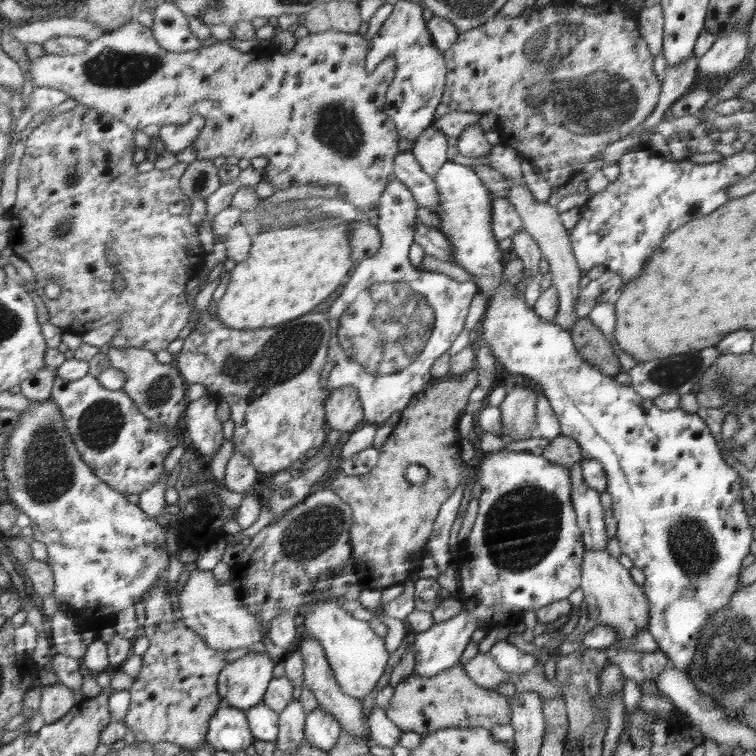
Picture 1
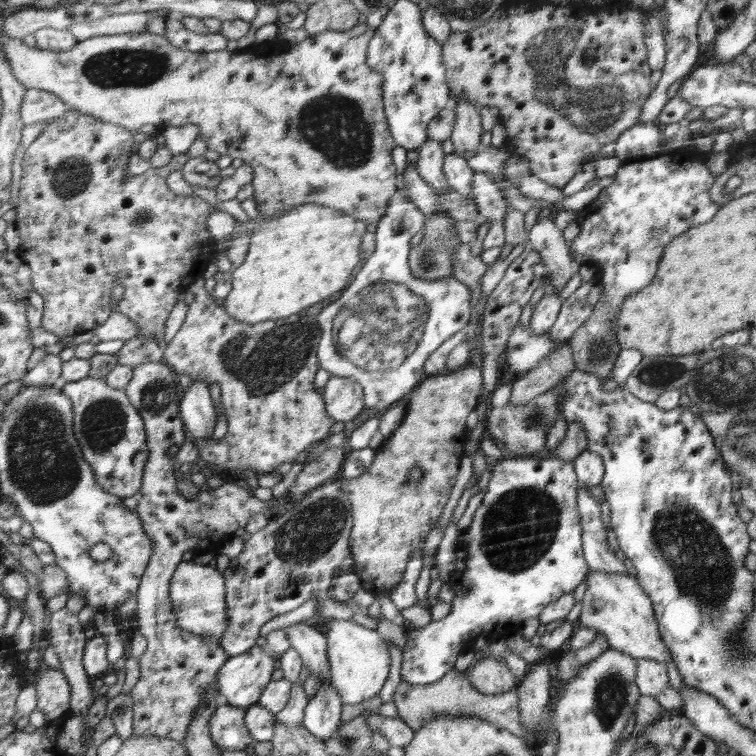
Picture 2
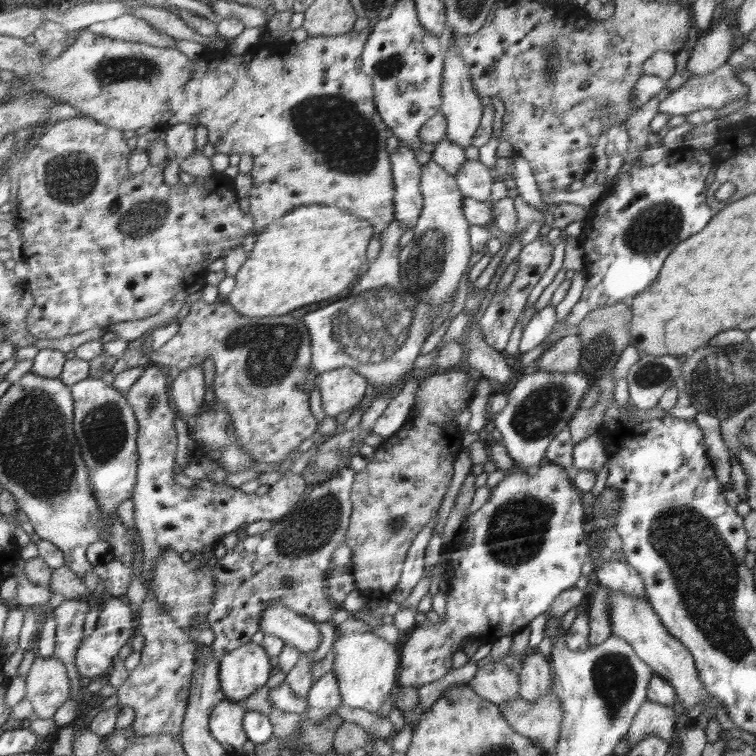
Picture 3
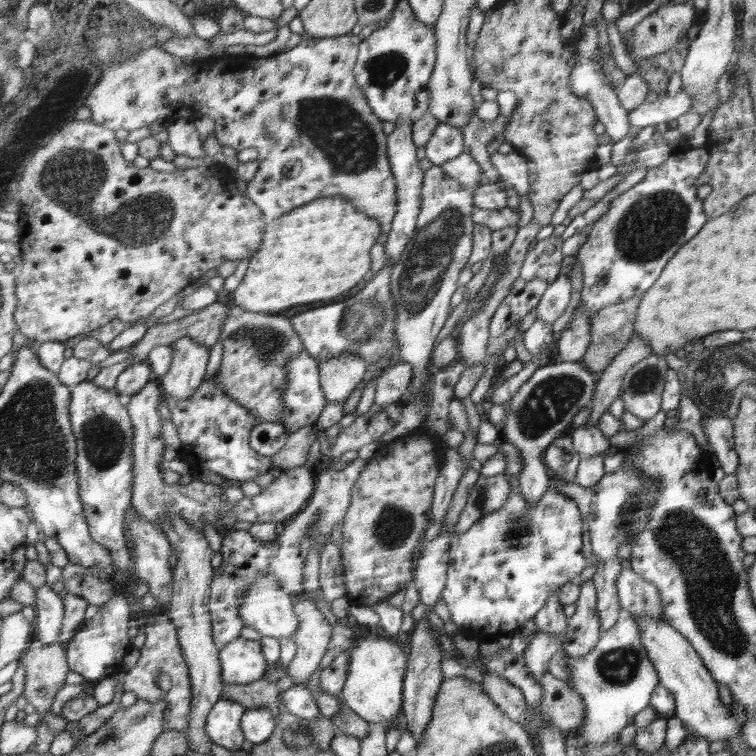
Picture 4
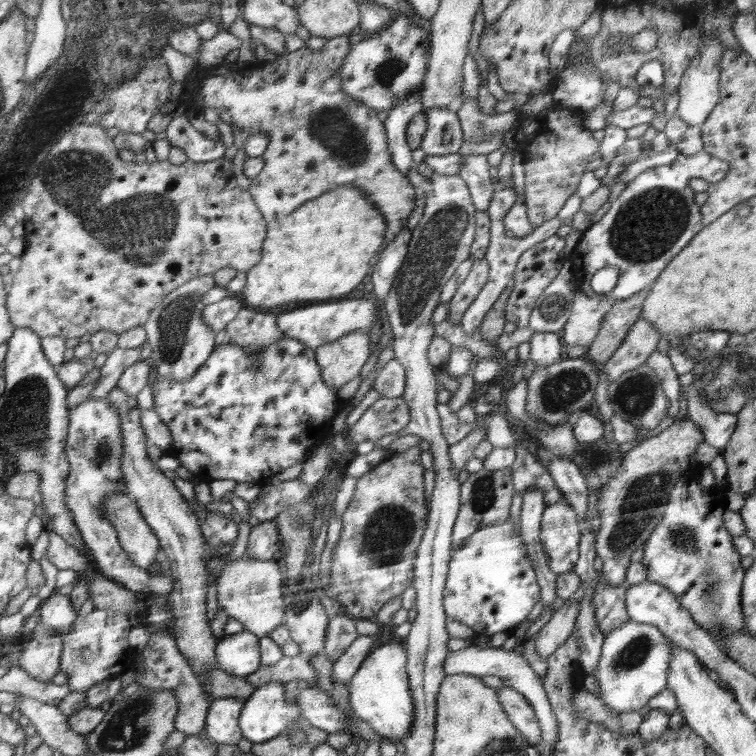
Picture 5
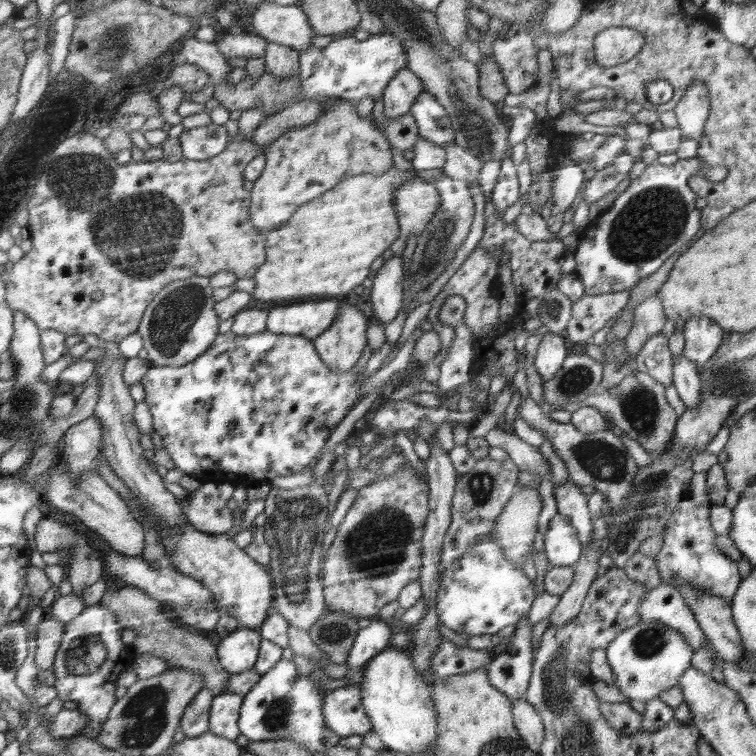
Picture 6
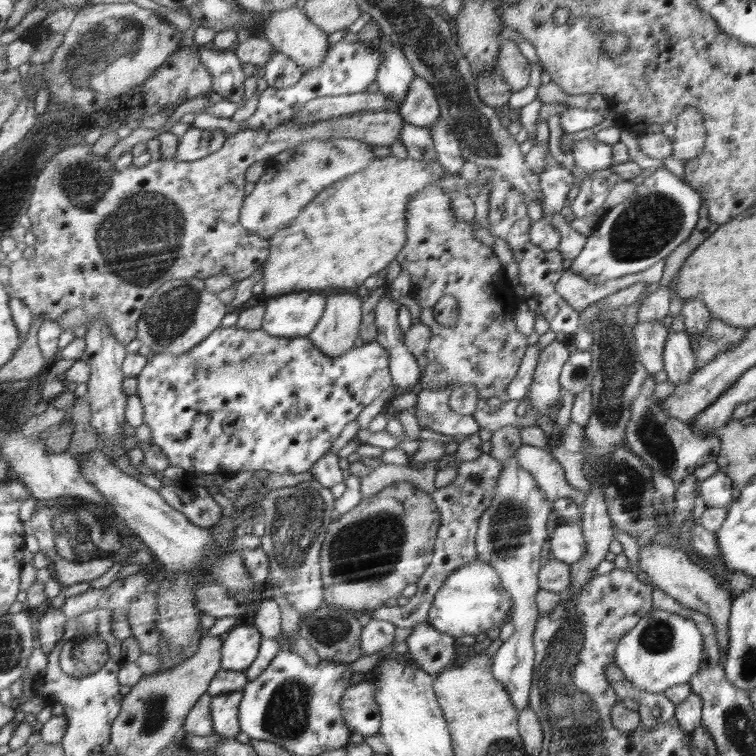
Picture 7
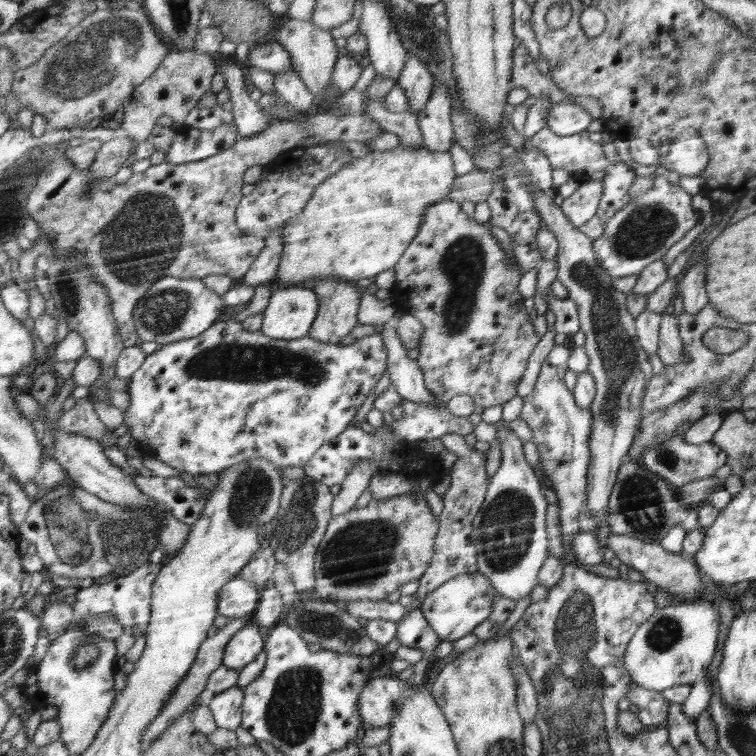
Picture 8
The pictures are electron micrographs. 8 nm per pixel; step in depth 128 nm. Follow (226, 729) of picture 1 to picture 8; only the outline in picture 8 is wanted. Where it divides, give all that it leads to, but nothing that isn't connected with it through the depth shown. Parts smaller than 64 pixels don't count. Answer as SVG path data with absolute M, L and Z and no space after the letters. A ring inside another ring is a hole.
M236 686L217 694L210 702L213 717L220 729L236 730L240 726L240 708L243 708L244 690Z

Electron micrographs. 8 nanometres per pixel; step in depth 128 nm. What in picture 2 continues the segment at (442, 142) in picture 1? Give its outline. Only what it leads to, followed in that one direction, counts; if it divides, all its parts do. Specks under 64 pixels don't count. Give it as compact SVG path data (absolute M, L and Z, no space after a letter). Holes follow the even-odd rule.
M427 141L417 149L419 154L417 165L418 176L426 184L429 184L437 194L446 194L448 196L450 188L448 181L443 173L444 151L442 151L442 141Z

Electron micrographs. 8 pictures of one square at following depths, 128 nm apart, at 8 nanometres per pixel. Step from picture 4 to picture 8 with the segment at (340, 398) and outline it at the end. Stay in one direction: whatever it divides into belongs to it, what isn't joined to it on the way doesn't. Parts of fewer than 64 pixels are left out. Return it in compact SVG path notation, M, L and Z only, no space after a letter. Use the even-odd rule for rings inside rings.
M318 277L312 291L318 295L318 312L308 337L318 342L326 342L328 344L343 344L346 342L346 336L358 326L356 320L356 312L358 312L358 304L360 304L360 296L354 288L354 284L350 286L348 282L341 281L336 277Z

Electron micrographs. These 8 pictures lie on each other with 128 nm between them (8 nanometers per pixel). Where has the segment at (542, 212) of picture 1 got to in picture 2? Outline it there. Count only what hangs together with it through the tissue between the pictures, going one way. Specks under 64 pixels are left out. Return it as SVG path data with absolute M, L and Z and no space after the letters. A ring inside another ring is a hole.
M554 216L542 221L537 219L528 232L528 242L542 257L546 273L551 276L551 284L556 286L556 293L560 293L570 278L578 274L579 266L571 259L563 231L554 225Z

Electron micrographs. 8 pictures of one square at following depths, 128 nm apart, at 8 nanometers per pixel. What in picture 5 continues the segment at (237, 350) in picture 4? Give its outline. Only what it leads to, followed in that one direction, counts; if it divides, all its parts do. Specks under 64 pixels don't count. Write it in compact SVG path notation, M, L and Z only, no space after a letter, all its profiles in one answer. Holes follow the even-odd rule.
M243 307L225 328L230 337L230 344L244 348L248 354L260 354L268 346L286 335L276 325L274 313L257 312Z

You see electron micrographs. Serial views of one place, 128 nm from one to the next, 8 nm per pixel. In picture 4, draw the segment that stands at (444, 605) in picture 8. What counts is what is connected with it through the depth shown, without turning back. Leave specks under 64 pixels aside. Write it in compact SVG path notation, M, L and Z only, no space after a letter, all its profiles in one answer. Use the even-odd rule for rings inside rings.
M547 488L546 492L543 492L542 498L533 506L529 507L526 504L526 497L522 493L522 490L511 489L508 495L506 504L501 506L498 510L487 514L477 520L464 534L454 535L449 548L449 563L447 566L447 580L442 591L442 600L446 603L448 610L451 614L451 619L456 626L462 630L462 628L476 628L476 630L484 630L484 634L488 636L502 636L502 634L508 634L512 630L518 630L526 620L532 620L538 614L539 610L548 602L549 596L556 592L560 587L567 584L568 580L576 578L588 564L586 564L586 558L584 554L580 554L582 550L582 517L581 510L578 510L575 499L568 498L566 494L562 493L562 490L556 490L555 488Z

